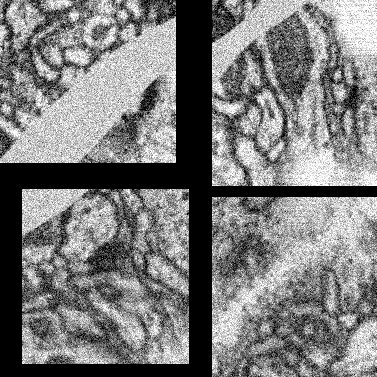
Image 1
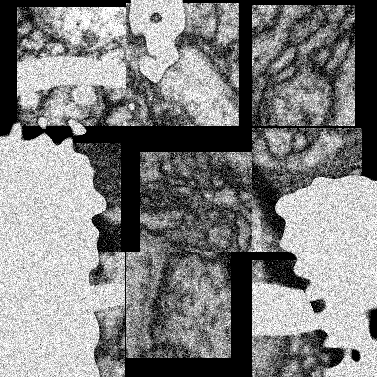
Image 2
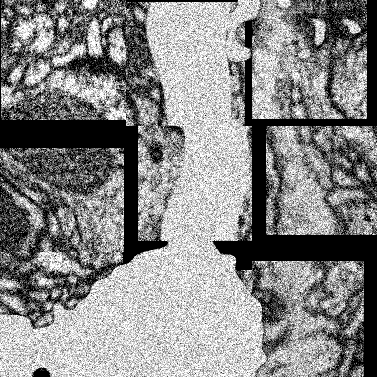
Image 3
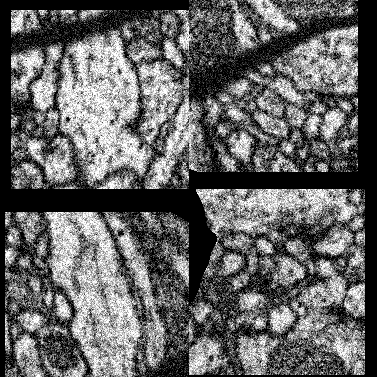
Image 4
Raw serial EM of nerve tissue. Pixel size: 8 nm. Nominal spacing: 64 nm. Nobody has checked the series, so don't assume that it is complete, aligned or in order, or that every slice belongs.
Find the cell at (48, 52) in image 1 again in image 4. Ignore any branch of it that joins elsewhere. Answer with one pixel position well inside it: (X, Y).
(279, 320)

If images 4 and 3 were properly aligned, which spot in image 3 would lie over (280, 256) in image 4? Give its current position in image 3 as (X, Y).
(35, 11)

